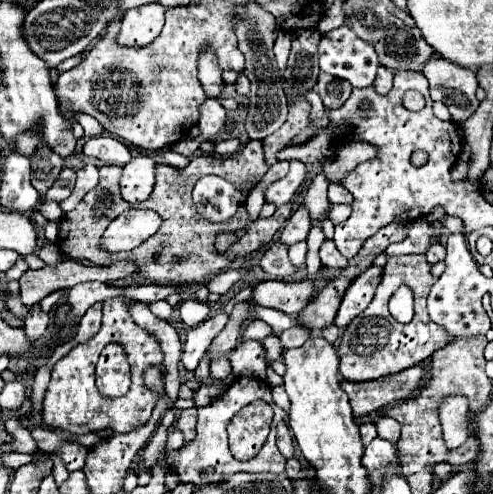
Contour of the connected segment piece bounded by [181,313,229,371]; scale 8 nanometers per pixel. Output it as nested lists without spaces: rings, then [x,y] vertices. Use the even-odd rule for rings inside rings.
[[[217,313],[215,317],[199,323],[197,327],[187,331],[187,341],[183,343],[183,351],[181,351],[181,363],[187,371],[195,371],[201,357],[205,355],[205,351],[209,349],[211,341],[219,335],[219,331],[225,327],[227,323],[227,315],[225,313]]]

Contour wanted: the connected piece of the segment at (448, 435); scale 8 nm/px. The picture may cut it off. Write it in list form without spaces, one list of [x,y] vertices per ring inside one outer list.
[[[449,395],[441,401],[439,415],[443,425],[445,445],[449,445],[449,449],[463,445],[469,437],[467,411],[469,411],[469,401],[465,395]]]

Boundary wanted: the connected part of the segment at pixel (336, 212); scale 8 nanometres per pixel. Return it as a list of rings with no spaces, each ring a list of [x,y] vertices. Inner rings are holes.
[[[333,205],[331,211],[329,211],[329,219],[331,219],[335,225],[343,223],[349,215],[351,215],[351,205]]]

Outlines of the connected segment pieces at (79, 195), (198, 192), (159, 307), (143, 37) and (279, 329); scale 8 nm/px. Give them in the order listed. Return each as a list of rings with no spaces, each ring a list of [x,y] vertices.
[[[91,164],[77,171],[76,176],[76,185],[73,193],[71,193],[65,201],[59,203],[61,209],[63,209],[63,213],[69,213],[69,211],[75,207],[75,203],[79,203],[79,201],[85,197],[85,193],[91,191],[99,182],[98,169]]]
[[[217,175],[201,177],[193,187],[193,203],[197,211],[213,223],[227,221],[245,199],[247,197],[233,183]]]
[[[165,300],[153,302],[149,308],[154,315],[163,320],[167,320],[172,313],[172,307]]]
[[[159,3],[143,5],[127,11],[121,21],[121,31],[117,35],[117,43],[125,47],[145,47],[155,39],[163,29],[165,7]]]
[[[253,305],[253,313],[265,321],[273,331],[275,335],[279,337],[285,329],[289,329],[293,325],[293,319],[281,311],[275,311],[275,309],[267,309],[267,307],[261,307],[261,305]]]

